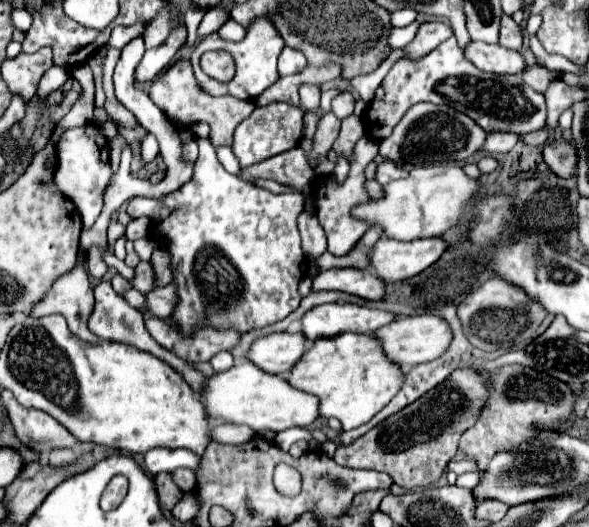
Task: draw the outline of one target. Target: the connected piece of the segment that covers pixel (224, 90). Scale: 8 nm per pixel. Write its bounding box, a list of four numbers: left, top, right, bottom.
[190,16,284,100]

